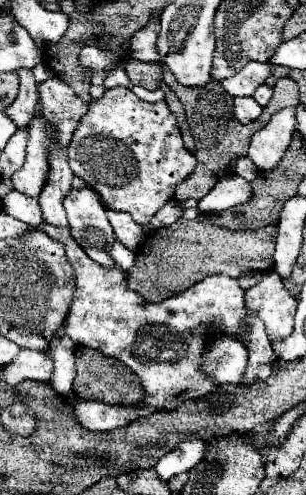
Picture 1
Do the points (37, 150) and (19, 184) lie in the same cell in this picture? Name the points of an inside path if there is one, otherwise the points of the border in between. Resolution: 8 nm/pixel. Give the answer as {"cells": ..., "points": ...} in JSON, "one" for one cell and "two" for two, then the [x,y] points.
{"cells":"one","points":[[30,168]]}

